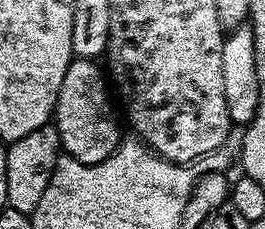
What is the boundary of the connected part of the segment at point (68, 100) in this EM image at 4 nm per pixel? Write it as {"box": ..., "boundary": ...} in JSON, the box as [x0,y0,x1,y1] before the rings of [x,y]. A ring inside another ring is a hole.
{"box":[54,57,122,165],"boundary":[[[82,57],[71,59],[58,91],[54,115],[54,125],[58,129],[63,151],[85,165],[95,165],[110,157],[122,141],[118,122],[106,102],[108,82],[98,66],[95,61]]]}

